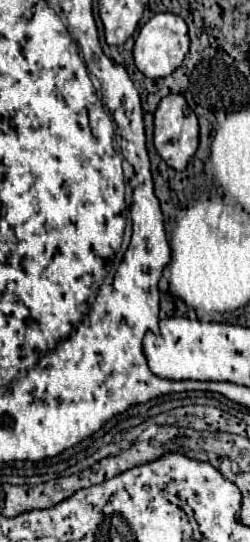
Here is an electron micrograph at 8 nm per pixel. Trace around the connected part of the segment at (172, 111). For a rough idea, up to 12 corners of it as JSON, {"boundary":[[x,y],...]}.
{"boundary":[[181,94],[155,110],[155,148],[183,170],[199,126]]}

